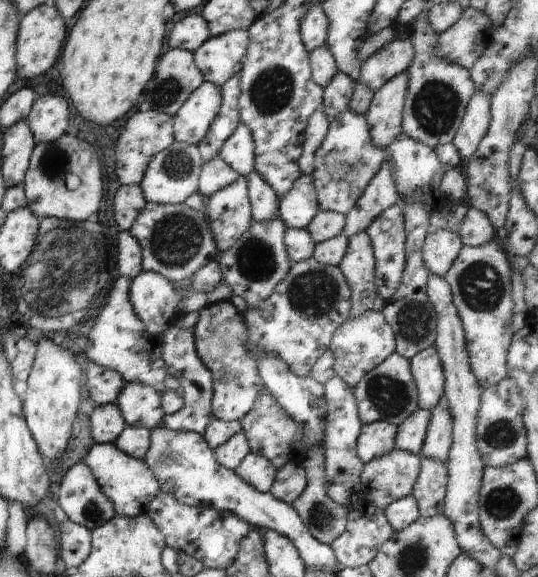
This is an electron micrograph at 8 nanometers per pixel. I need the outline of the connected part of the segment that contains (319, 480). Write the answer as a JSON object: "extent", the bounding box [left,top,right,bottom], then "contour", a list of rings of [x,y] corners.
{"extent":[292,449,349,545],"contour":[[[310,449],[308,457],[302,464],[307,475],[307,486],[300,494],[300,497],[292,503],[292,509],[300,516],[302,523],[306,525],[308,531],[322,543],[330,545],[338,535],[342,535],[342,531],[346,529],[346,521],[349,513],[346,513],[344,507],[340,507],[338,503],[334,503],[328,493],[326,493],[326,470],[324,450]]]}

